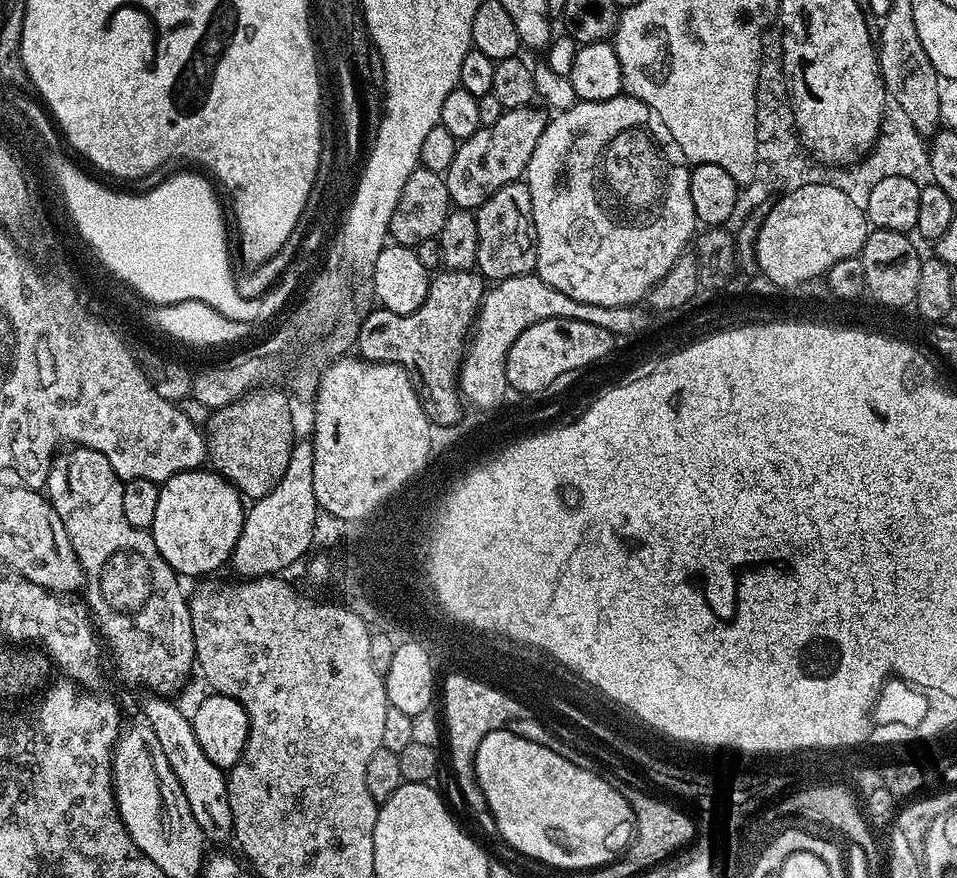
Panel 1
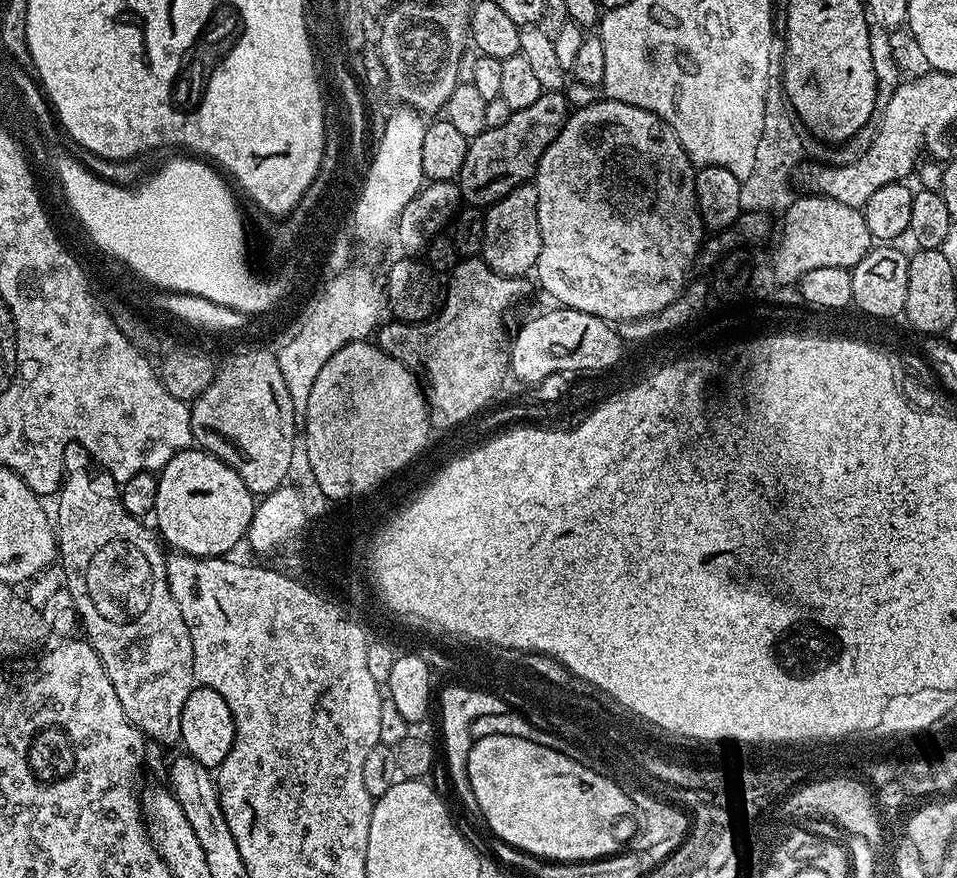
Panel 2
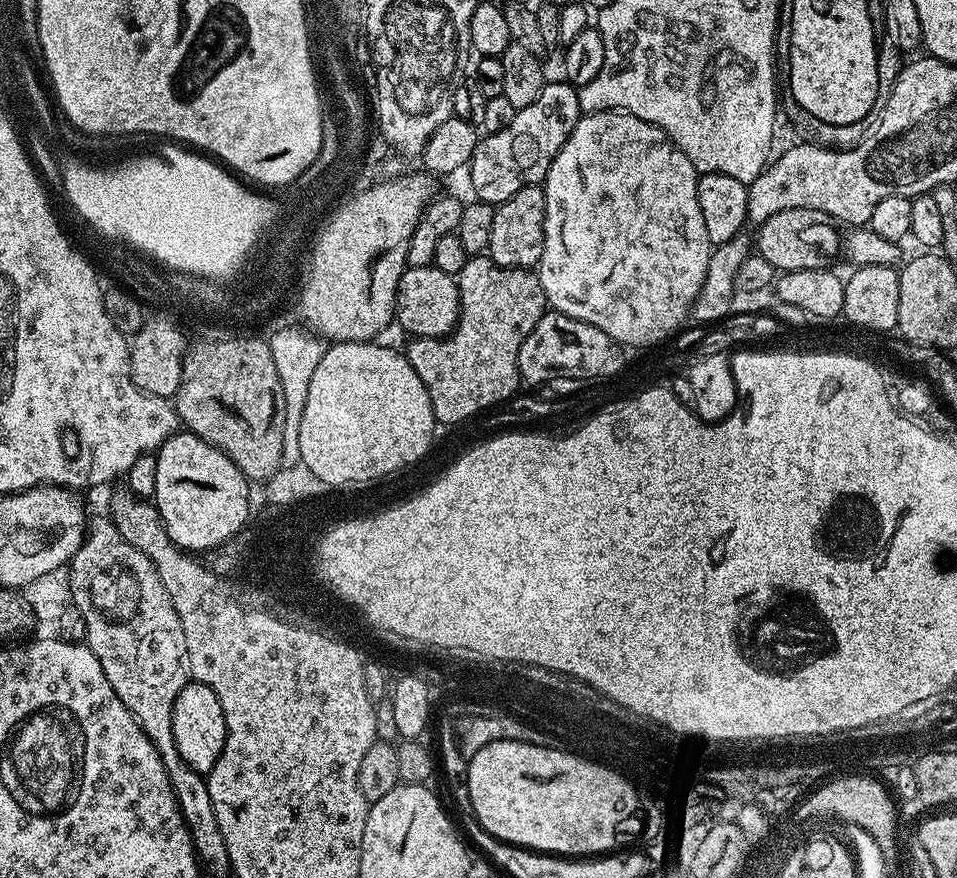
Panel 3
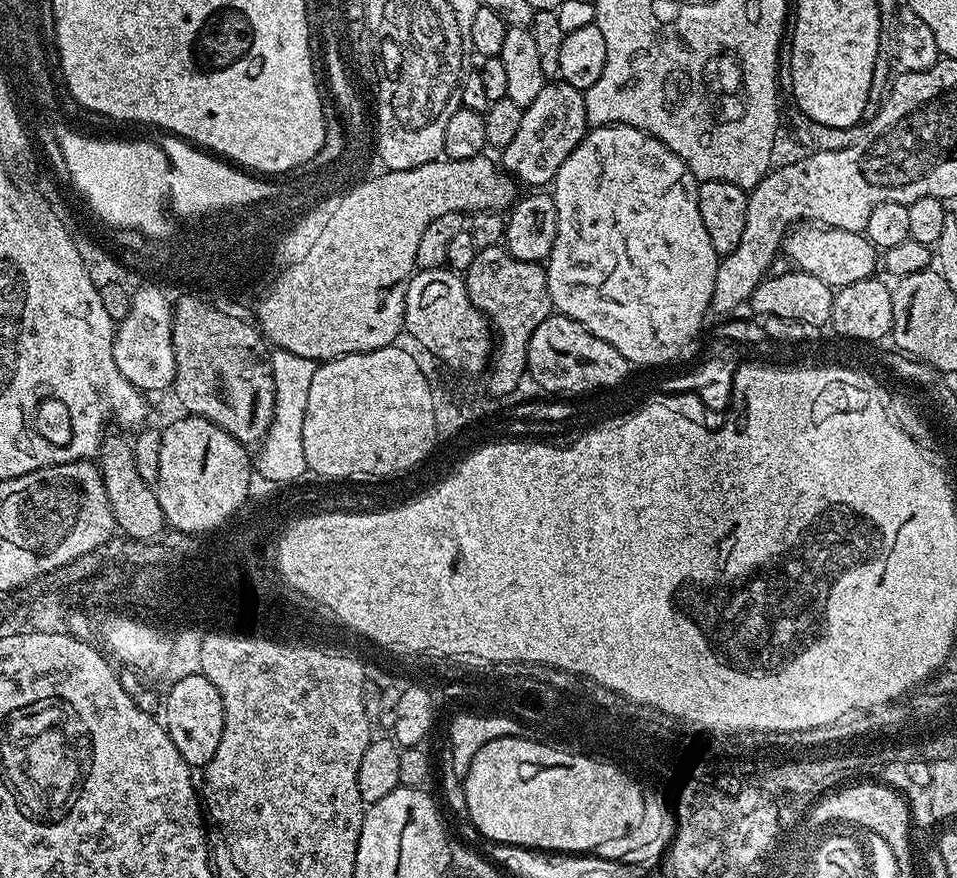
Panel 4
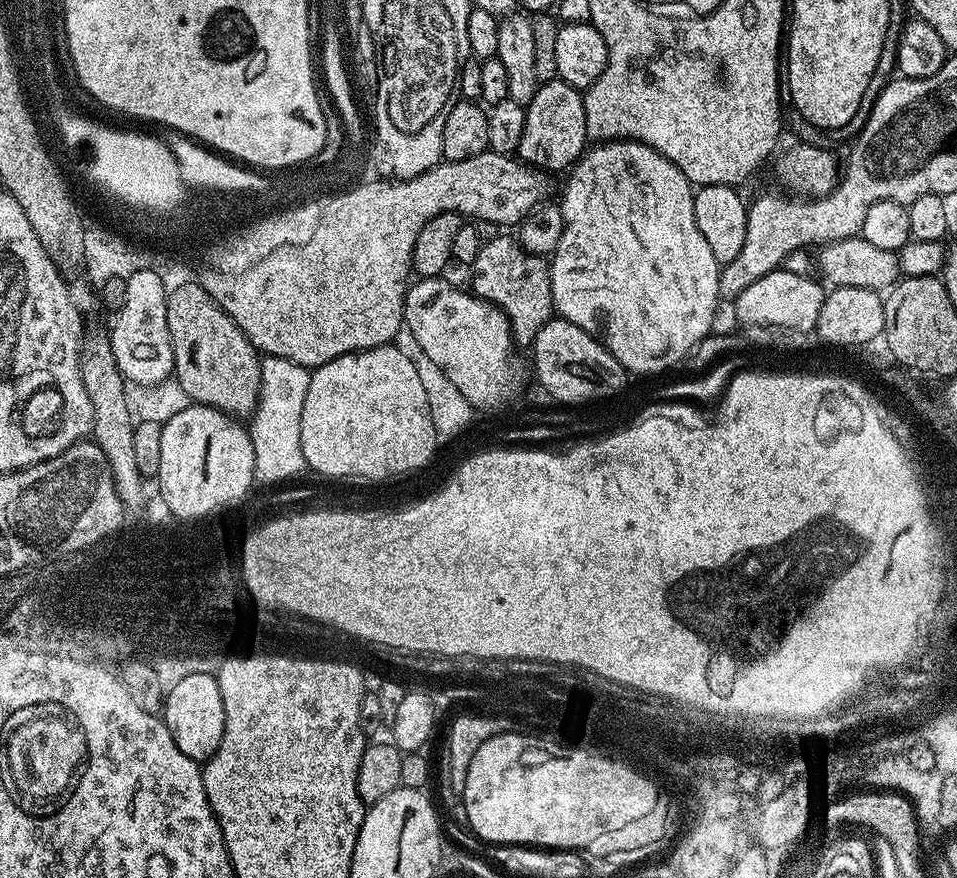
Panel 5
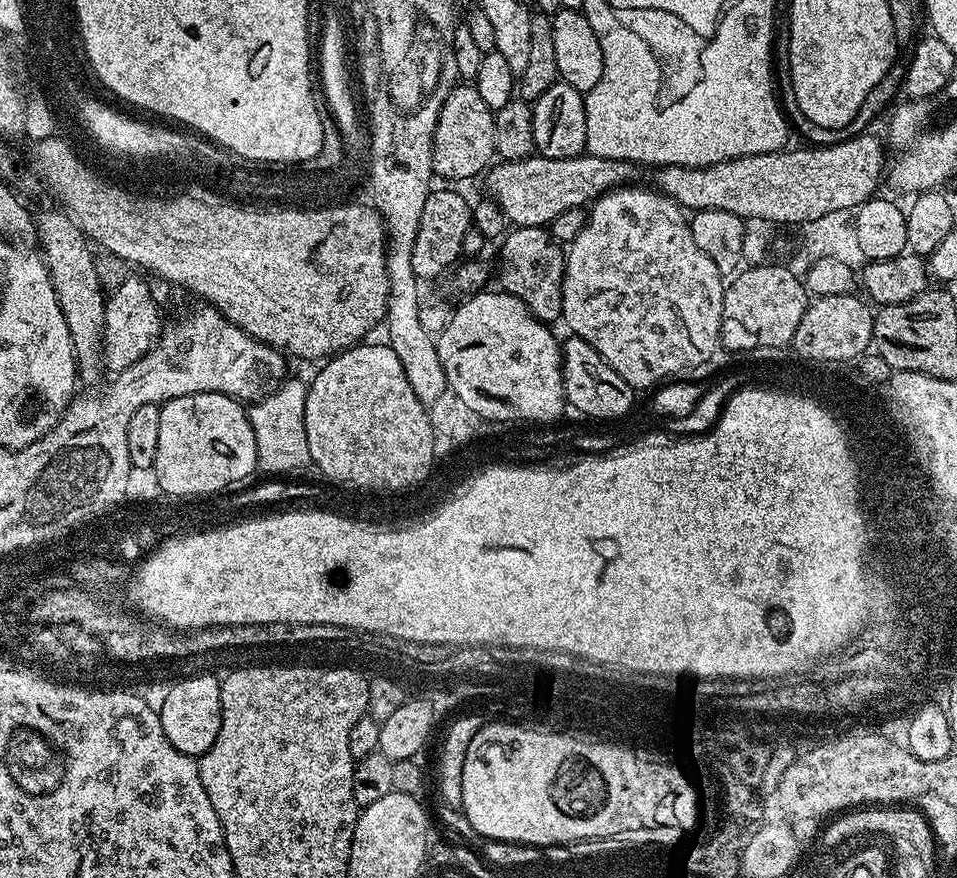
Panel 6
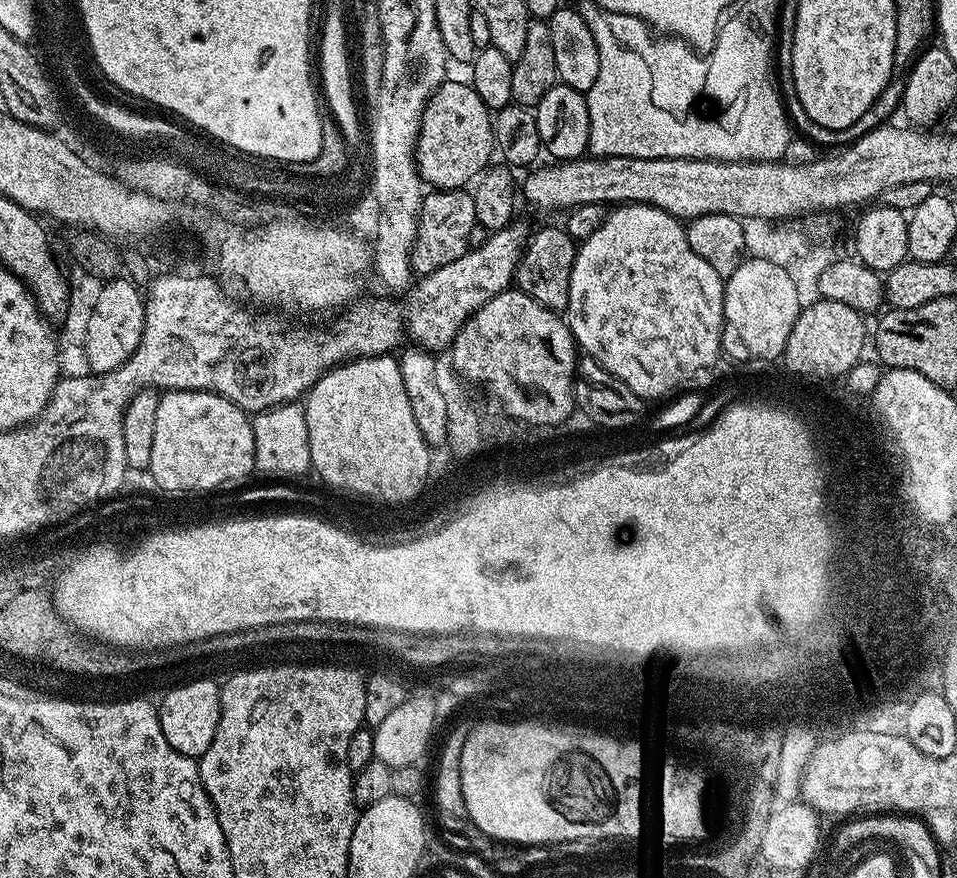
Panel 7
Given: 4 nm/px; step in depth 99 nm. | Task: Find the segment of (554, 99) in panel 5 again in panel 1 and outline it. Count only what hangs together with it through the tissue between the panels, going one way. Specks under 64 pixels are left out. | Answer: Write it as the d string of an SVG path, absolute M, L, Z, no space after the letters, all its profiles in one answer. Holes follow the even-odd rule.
M536 106L510 108L500 115L498 122L494 122L494 126L482 126L470 138L459 141L454 154L454 162L450 162L447 172L443 173L446 190L456 208L476 210L496 191L501 190L508 183L519 181L527 173L528 163L534 154L534 146L538 146L538 138L542 138L542 134L548 125L549 117L543 116L543 114L545 115Z

